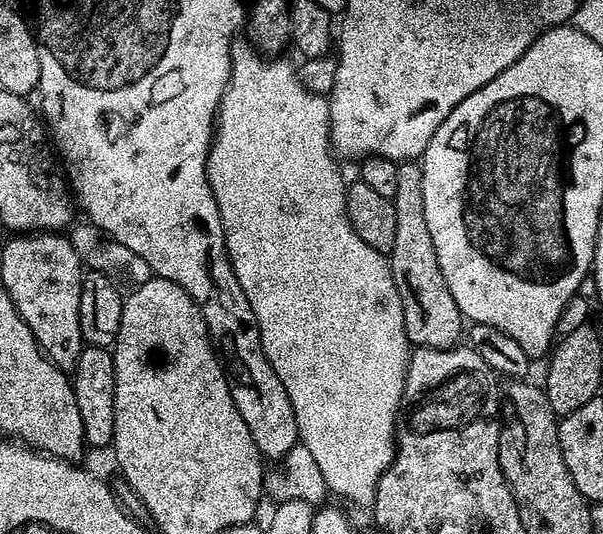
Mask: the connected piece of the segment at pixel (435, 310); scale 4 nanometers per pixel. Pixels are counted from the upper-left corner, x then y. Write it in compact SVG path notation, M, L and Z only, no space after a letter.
M420 161L402 162L397 171L399 177L395 184L395 196L392 198L395 208L395 248L387 257L399 300L403 304L405 331L414 347L451 350L462 341L463 315L459 304L455 304L455 296L451 296L451 288L447 288L447 280L443 280L443 268L439 268L439 256L435 256L435 244L431 244L431 232L427 229L427 216L423 216L423 172Z

